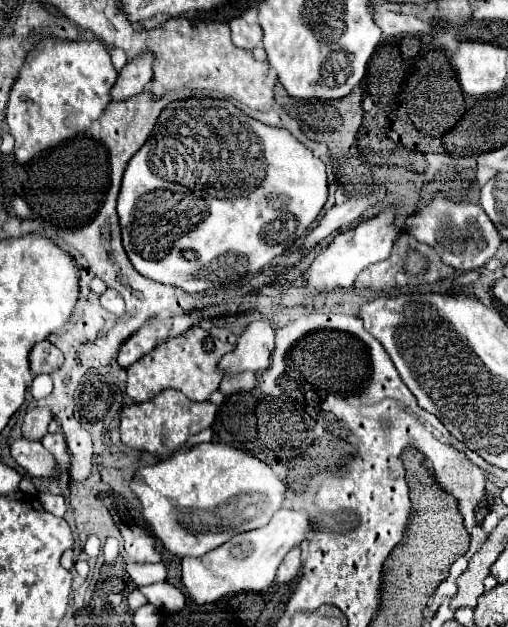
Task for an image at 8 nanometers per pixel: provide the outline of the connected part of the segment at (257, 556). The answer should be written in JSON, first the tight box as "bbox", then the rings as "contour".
{"bbox":[183,509,309,605],"contour":[[[279,509],[261,529],[235,535],[229,539],[229,543],[223,543],[221,547],[209,551],[209,555],[183,557],[183,585],[197,605],[215,603],[229,593],[263,591],[273,583],[277,567],[281,565],[289,547],[295,547],[305,539],[305,531],[309,531],[309,519],[305,511]]]}

